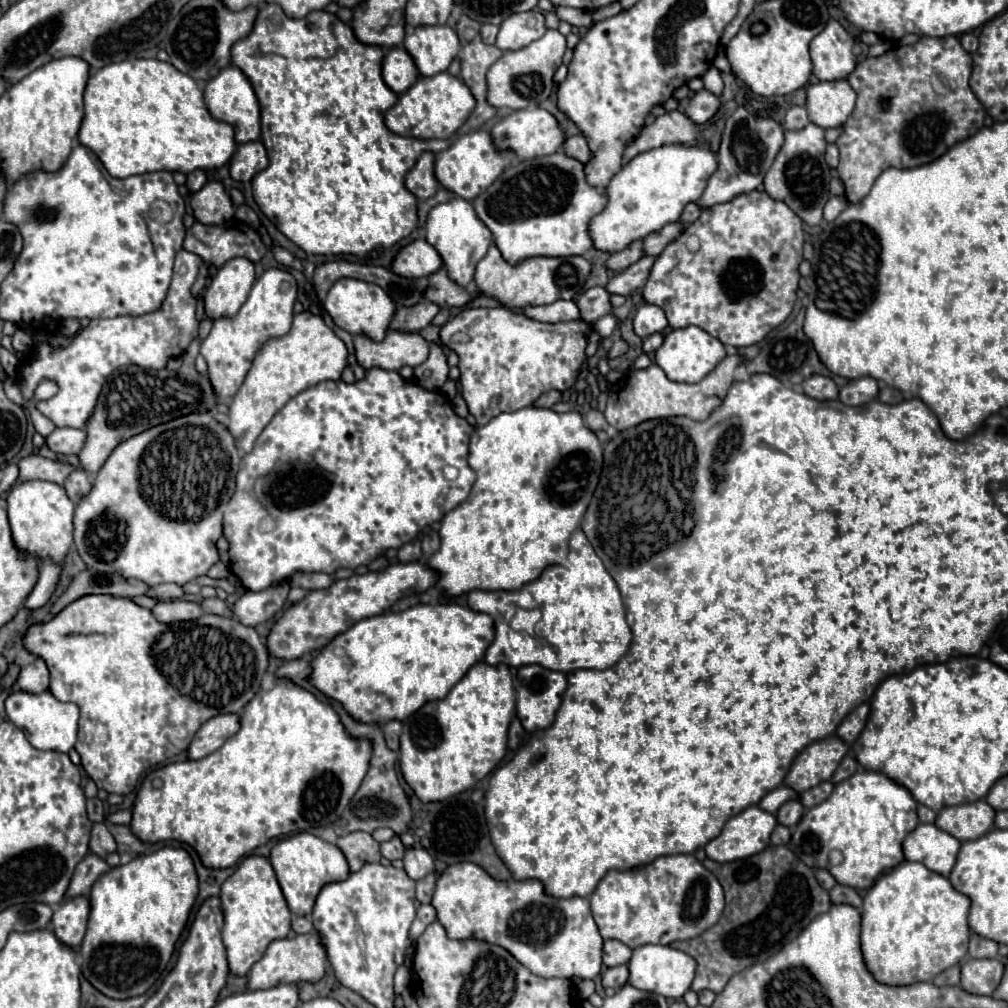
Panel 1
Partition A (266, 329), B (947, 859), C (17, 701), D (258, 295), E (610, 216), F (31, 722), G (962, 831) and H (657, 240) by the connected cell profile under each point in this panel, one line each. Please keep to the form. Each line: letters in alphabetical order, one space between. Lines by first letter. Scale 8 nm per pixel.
A D
B
C F
E
G
H

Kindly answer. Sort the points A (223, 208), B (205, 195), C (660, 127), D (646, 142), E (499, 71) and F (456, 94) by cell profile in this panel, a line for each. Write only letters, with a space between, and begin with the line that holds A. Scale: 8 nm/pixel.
A B
C D
E
F

